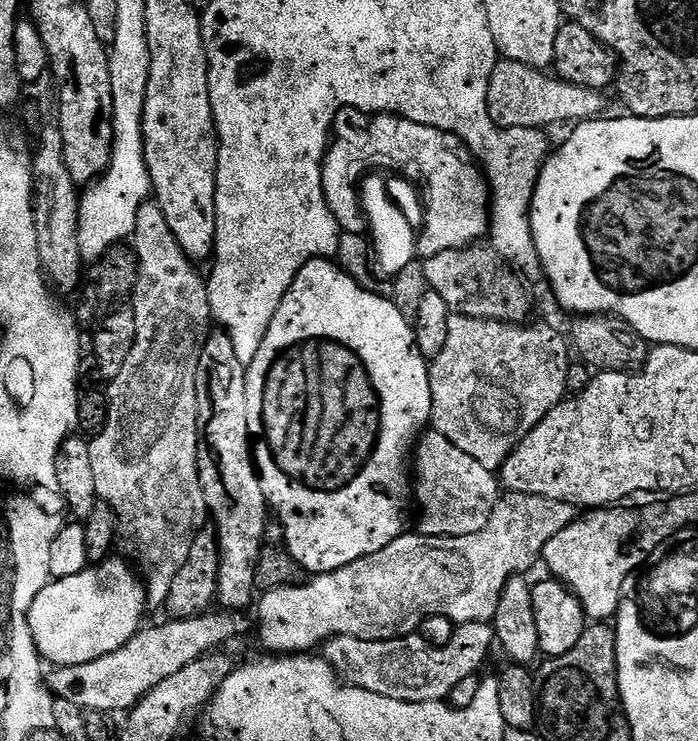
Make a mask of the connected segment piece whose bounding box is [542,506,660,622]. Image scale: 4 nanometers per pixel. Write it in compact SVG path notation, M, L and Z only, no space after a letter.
M609 506L585 511L571 520L565 528L558 530L550 542L546 542L542 564L549 568L551 575L580 599L585 617L592 622L608 622L620 608L624 583L628 575L639 566L640 560L628 553L628 539L640 532L644 544L656 544L660 536L656 533L656 512L648 508L645 512L631 512L628 506Z

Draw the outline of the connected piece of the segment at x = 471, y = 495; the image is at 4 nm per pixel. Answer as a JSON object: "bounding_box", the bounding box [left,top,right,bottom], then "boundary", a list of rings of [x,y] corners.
{"bounding_box":[414,430,497,536],"boundary":[[[428,430],[414,448],[414,504],[420,507],[421,536],[465,536],[484,528],[490,505],[497,499],[493,469],[474,462],[441,432]]]}

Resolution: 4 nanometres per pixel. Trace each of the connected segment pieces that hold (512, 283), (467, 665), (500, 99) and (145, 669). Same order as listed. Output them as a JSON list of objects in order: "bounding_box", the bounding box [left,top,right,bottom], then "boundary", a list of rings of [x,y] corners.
[{"bounding_box":[423,246,528,322],"boundary":[[[480,246],[450,248],[427,257],[423,266],[429,289],[442,294],[446,306],[457,316],[509,322],[527,321],[528,292],[524,289],[525,281],[515,268],[500,259],[492,247],[476,247]]]},{"bounding_box":[322,622,494,702],"boundary":[[[477,622],[459,625],[450,643],[441,648],[434,648],[427,644],[419,634],[396,636],[393,640],[360,640],[357,636],[334,636],[331,640],[324,641],[322,656],[337,676],[349,684],[355,684],[357,688],[370,690],[370,694],[382,694],[386,698],[410,702],[443,701],[452,693],[454,686],[462,682],[462,678],[473,675],[477,671],[476,667],[487,658],[492,644],[494,648],[493,625],[488,622]]]},{"bounding_box":[488,58,604,130],"boundary":[[[503,58],[497,59],[494,70],[490,74],[490,88],[488,90],[488,113],[490,118],[494,121],[500,128],[539,128],[541,130],[547,129],[547,124],[564,124],[567,120],[572,120],[571,122],[583,122],[586,120],[591,120],[593,118],[599,117],[600,112],[604,108],[604,100],[599,91],[595,88],[587,88],[586,86],[580,86],[578,84],[571,84],[565,80],[561,80],[559,76],[555,74],[549,74],[547,71],[541,70],[539,68],[531,68],[526,66],[522,62],[514,62],[513,60],[505,60]]]},{"bounding_box":[46,610,248,713],"boundary":[[[209,610],[200,616],[168,618],[165,624],[153,628],[141,627],[130,642],[102,658],[94,658],[94,662],[53,667],[46,676],[48,690],[53,697],[74,702],[85,713],[127,713],[158,682],[190,666],[190,662],[223,649],[220,648],[223,644],[242,635],[248,628],[244,615],[240,610]]]}]

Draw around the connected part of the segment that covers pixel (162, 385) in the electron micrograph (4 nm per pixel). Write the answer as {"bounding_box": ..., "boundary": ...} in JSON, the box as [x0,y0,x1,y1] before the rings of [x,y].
{"bounding_box":[86,202,214,605],"boundary":[[[155,202],[144,204],[136,215],[136,225],[130,237],[130,247],[136,252],[138,258],[138,282],[132,295],[130,306],[134,310],[134,322],[136,323],[136,337],[134,338],[134,350],[130,350],[130,358],[122,362],[122,370],[118,370],[116,377],[107,385],[108,387],[108,417],[104,420],[104,429],[92,440],[86,452],[86,459],[90,462],[92,472],[91,487],[96,488],[95,495],[110,506],[110,510],[116,519],[116,535],[118,548],[125,557],[138,569],[144,582],[144,595],[147,603],[167,605],[170,586],[174,582],[178,570],[186,563],[186,557],[190,554],[190,546],[194,542],[196,533],[201,527],[200,512],[205,511],[204,495],[200,489],[200,471],[198,470],[198,450],[200,449],[200,427],[198,426],[198,390],[196,389],[196,375],[198,374],[198,362],[204,349],[204,343],[214,328],[212,311],[210,310],[210,298],[205,277],[196,273],[197,265],[189,260],[188,256],[178,246],[174,238],[174,230],[166,222],[166,214],[162,214],[160,205]]]}

